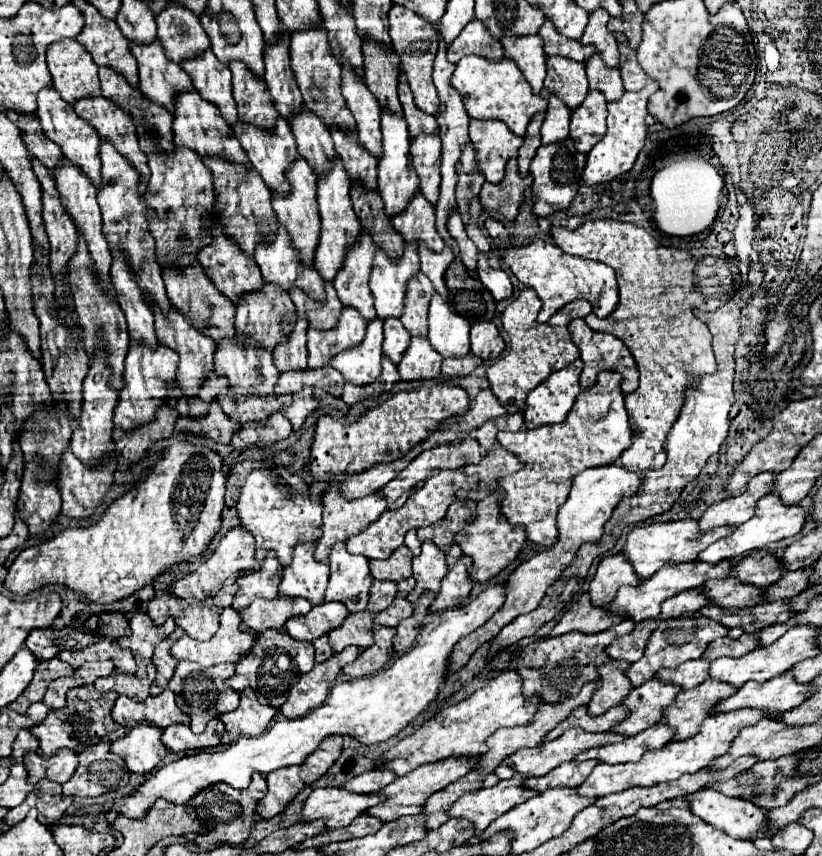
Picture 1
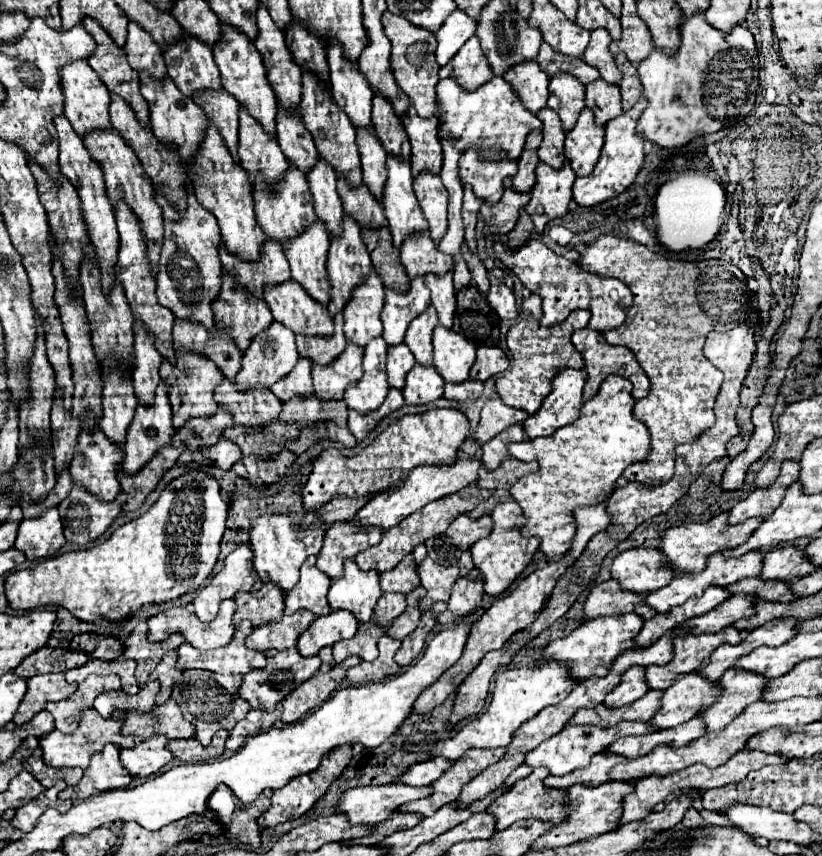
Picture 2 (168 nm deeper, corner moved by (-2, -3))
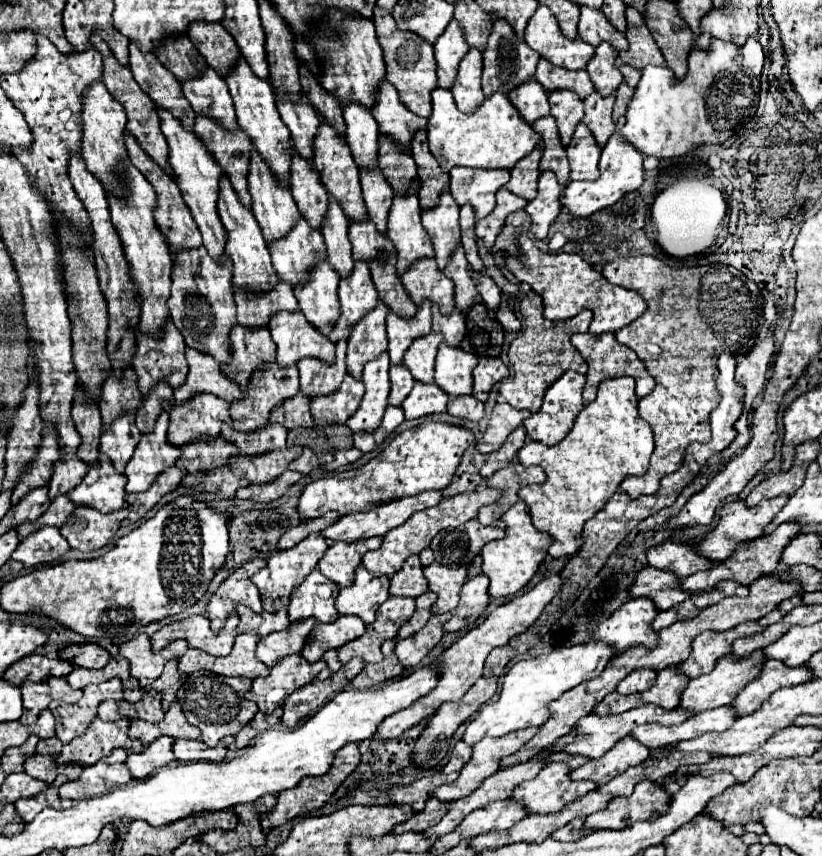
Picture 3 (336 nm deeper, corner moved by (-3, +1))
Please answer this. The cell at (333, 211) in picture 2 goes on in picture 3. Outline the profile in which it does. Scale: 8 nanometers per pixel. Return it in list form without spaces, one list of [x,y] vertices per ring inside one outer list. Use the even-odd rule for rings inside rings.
[[[329,199],[329,211],[325,215],[321,233],[323,233],[325,245],[327,245],[329,265],[333,265],[333,269],[337,269],[339,277],[343,277],[345,273],[349,273],[349,269],[353,269],[351,243],[347,237],[347,229],[349,229],[349,219],[345,217],[339,203],[335,199]]]

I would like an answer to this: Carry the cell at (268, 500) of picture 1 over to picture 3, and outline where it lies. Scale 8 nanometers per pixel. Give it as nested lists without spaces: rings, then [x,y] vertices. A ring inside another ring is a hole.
[[[313,533],[307,539],[303,539],[299,545],[295,545],[293,549],[271,553],[271,557],[267,561],[267,567],[261,569],[257,575],[253,575],[253,583],[259,587],[259,593],[261,593],[263,609],[269,611],[269,613],[275,613],[275,611],[287,607],[293,589],[297,585],[301,585],[301,581],[317,567],[319,559],[325,555],[329,545],[331,545],[331,541],[319,537],[319,533]]]

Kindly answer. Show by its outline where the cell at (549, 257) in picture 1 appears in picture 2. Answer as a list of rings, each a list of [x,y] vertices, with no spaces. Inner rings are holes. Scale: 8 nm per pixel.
[[[538,239],[528,241],[524,247],[520,247],[520,253],[506,253],[504,245],[496,241],[494,253],[522,281],[524,287],[528,287],[532,293],[542,297],[542,309],[544,309],[544,315],[540,319],[542,325],[550,327],[550,325],[562,323],[568,317],[568,313],[574,309],[592,311],[592,329],[600,333],[620,327],[624,323],[626,319],[624,309],[632,305],[632,293],[622,281],[584,271],[574,261],[568,261],[562,255],[556,255]]]

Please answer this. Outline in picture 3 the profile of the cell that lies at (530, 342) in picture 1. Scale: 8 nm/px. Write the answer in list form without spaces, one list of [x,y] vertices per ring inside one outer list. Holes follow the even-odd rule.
[[[525,297],[519,303],[521,309],[521,331],[517,333],[515,341],[509,347],[509,363],[511,363],[511,375],[499,383],[501,397],[515,409],[527,409],[531,413],[537,413],[543,401],[545,391],[565,373],[565,371],[577,371],[581,375],[587,373],[587,363],[579,355],[579,351],[571,345],[571,335],[587,331],[593,319],[593,313],[587,309],[581,311],[577,317],[569,321],[549,321],[543,317],[543,305],[541,297]]]

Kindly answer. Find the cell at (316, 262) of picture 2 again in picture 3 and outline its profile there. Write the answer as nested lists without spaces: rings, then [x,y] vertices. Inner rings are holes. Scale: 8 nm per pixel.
[[[319,261],[311,271],[311,279],[295,289],[297,301],[305,319],[317,325],[321,333],[329,335],[337,317],[341,315],[341,305],[337,297],[337,273],[327,261]]]

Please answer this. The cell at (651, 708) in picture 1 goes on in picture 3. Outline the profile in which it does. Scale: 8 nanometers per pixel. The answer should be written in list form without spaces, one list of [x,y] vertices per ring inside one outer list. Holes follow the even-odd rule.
[[[757,649],[749,655],[743,655],[743,657],[735,657],[733,653],[721,657],[717,661],[717,667],[707,673],[707,675],[701,675],[697,679],[691,679],[689,681],[689,687],[683,691],[681,695],[681,703],[679,707],[687,709],[687,711],[693,711],[693,713],[699,713],[699,711],[707,711],[707,709],[715,709],[715,707],[723,707],[723,705],[731,705],[733,703],[733,697],[737,697],[737,693],[749,683],[753,681],[753,677],[757,677],[757,665],[761,665],[761,661],[767,661],[763,649]]]

